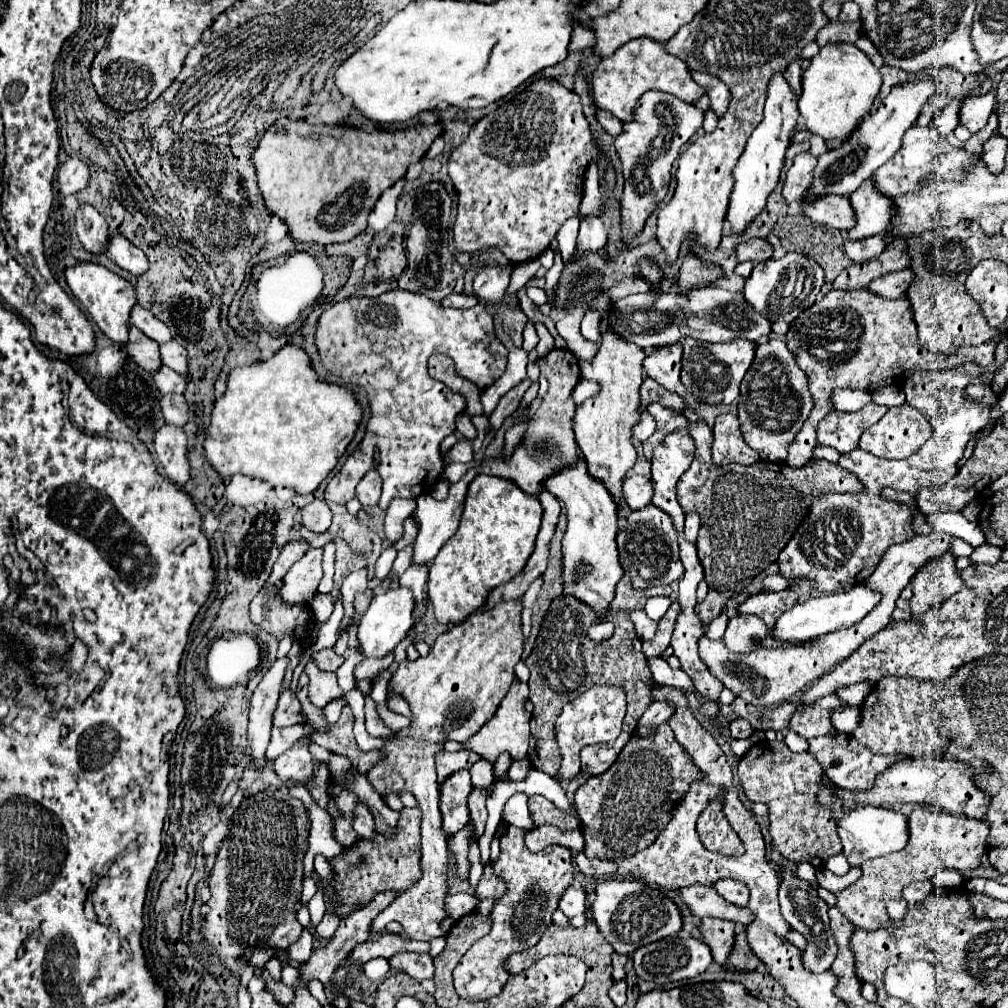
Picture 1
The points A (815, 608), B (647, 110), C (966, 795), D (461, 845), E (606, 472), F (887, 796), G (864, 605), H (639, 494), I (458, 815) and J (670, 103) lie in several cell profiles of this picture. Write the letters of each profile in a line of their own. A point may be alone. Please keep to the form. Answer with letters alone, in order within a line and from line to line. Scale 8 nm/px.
A G
B J
C F
D
E
H
I

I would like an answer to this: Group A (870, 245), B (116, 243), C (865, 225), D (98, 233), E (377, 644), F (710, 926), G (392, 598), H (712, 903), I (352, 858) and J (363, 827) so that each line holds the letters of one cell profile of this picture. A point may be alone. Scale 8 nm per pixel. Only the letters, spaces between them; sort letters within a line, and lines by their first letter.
A
B
C
D
E G
F
H
I
J

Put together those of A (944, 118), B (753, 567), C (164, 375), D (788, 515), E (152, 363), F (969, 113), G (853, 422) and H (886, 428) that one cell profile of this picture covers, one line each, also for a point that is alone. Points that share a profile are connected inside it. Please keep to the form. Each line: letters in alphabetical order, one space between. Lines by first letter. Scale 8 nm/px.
A
B D
C
E
F
G
H

